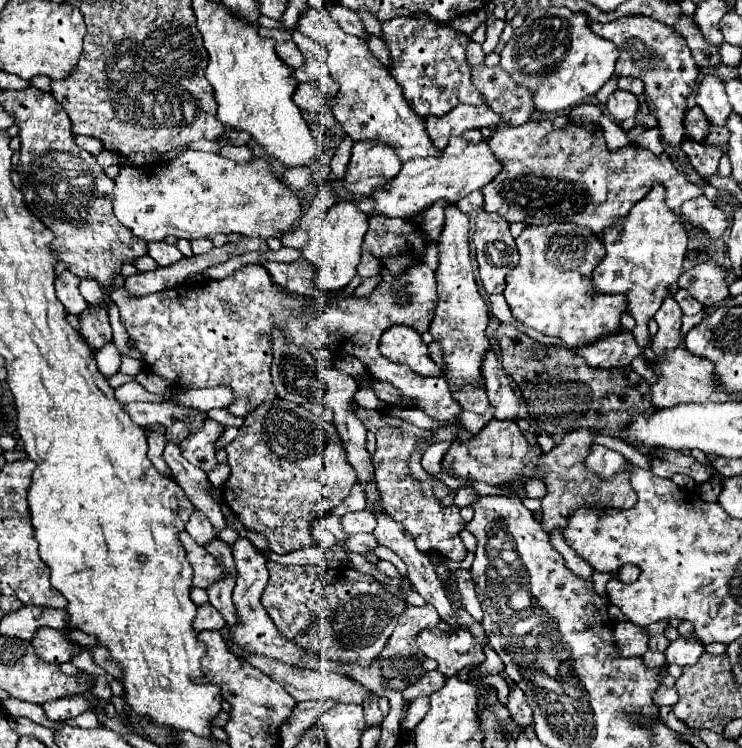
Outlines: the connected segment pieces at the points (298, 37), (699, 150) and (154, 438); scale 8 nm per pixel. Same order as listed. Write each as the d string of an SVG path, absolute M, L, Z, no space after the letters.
M300 32L292 34L292 40L296 42L298 50L304 56L304 64L298 68L296 78L298 82L308 82L308 80L316 80L324 74L328 74L328 66L326 66L326 52L320 44L316 44L312 38L302 36Z
M686 138L680 148L688 154L692 166L698 170L700 176L712 176L712 174L716 174L718 160L722 156L720 148L706 148L700 142L694 142L690 138Z
M152 434L152 436L148 438L148 458L150 458L150 462L152 462L164 476L168 476L168 474L172 474L172 472L170 472L168 464L166 464L164 458L162 458L164 446L166 446L164 434L162 434L162 436L160 436L160 434Z

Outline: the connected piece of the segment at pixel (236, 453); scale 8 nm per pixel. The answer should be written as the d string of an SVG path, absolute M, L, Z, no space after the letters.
M280 398L254 408L238 428L238 436L226 446L226 452L232 474L222 488L224 502L228 502L248 530L262 534L268 540L268 548L276 554L314 546L310 544L310 522L342 504L356 484L356 474L344 456L344 446L334 424L322 422L310 410Z

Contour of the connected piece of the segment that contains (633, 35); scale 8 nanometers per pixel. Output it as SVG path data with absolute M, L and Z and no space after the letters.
M622 16L620 20L610 22L588 22L592 32L616 42L620 48L620 60L616 62L618 76L640 78L644 82L644 96L648 106L654 108L660 138L670 148L678 148L684 136L684 112L686 112L686 98L692 94L696 86L696 78L700 68L696 66L686 40L666 24L658 20L648 20L648 16Z

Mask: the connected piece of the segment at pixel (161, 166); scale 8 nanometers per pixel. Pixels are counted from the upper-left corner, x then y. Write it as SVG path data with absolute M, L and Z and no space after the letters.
M186 150L176 160L166 160L148 166L122 166L120 176L116 180L116 202L114 214L116 218L132 230L134 236L144 238L146 242L160 242L166 236L178 236L196 240L210 234L244 234L244 236L280 236L290 232L294 222L298 222L302 210L294 192L280 182L266 158L252 158L248 164L238 164L220 154L210 152L194 152Z

